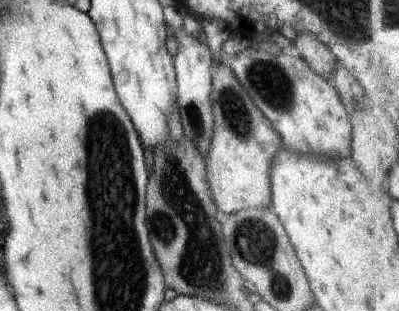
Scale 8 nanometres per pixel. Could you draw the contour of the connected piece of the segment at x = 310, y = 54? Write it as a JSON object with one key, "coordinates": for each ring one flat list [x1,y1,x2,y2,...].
{"coordinates":[[299,33,297,34,296,41,294,41,293,52,296,53,303,61,309,65,309,68,328,79,334,75,338,60,320,40,312,33]]}

